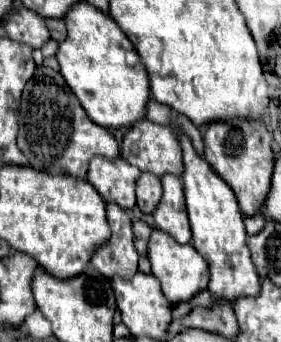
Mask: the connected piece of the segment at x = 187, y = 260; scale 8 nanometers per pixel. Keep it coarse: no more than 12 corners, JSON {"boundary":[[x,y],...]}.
{"boundary":[[161,230],[149,240],[153,276],[175,306],[209,284],[191,244]]}

